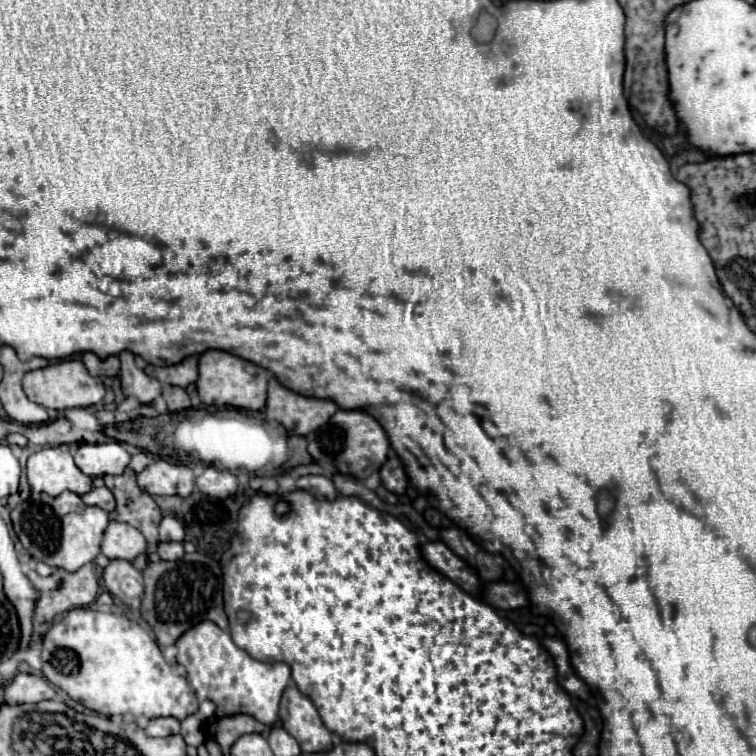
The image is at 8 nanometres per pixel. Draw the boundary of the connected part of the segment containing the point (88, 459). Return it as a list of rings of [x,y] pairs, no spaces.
[[[105,442],[105,444],[79,444],[75,452],[77,468],[95,478],[107,474],[121,474],[131,456],[119,442]]]

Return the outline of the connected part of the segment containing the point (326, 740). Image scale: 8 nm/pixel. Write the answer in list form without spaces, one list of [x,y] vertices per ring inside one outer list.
[[[289,684],[281,696],[279,718],[303,752],[323,752],[331,748],[331,732],[323,726],[313,702],[301,694],[295,684]]]

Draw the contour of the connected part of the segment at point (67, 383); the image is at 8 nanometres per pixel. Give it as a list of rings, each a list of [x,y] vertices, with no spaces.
[[[63,360],[57,364],[51,364],[41,370],[27,372],[23,378],[23,388],[29,400],[53,408],[53,410],[65,410],[65,408],[87,408],[103,400],[105,386],[99,376],[91,376],[81,360]]]

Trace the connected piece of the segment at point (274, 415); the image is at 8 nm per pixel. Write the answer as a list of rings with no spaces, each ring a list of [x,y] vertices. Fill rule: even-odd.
[[[269,380],[265,418],[283,424],[289,434],[311,434],[321,424],[325,424],[325,420],[329,420],[329,416],[333,416],[335,410],[337,406],[331,400],[305,398],[281,386],[279,380]]]

